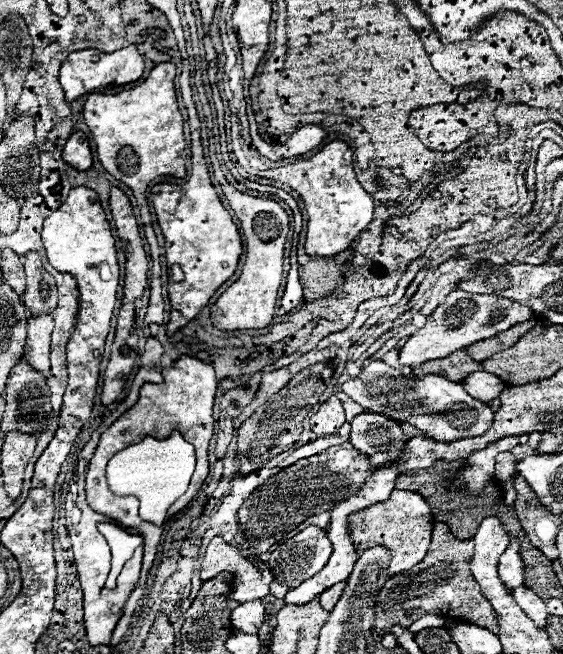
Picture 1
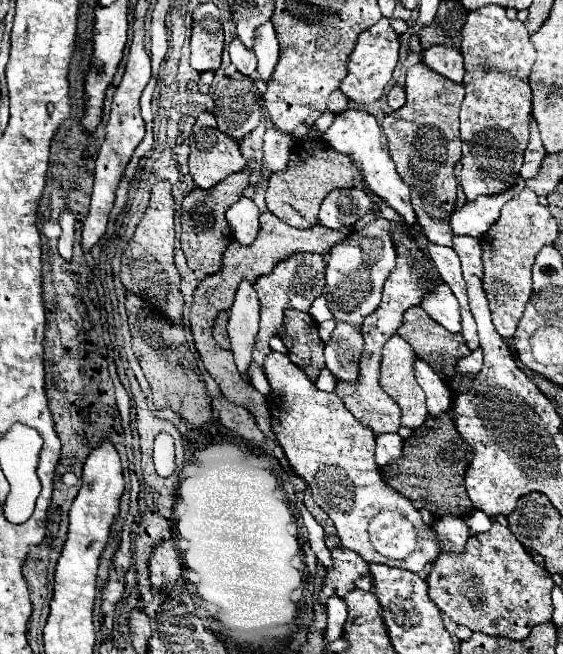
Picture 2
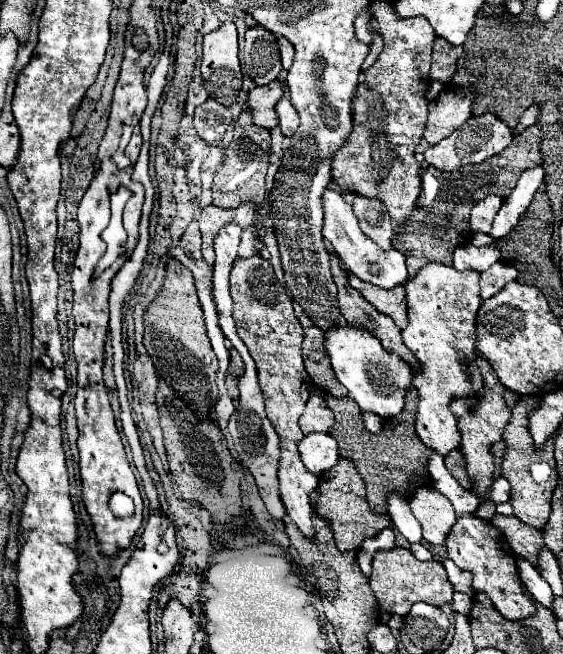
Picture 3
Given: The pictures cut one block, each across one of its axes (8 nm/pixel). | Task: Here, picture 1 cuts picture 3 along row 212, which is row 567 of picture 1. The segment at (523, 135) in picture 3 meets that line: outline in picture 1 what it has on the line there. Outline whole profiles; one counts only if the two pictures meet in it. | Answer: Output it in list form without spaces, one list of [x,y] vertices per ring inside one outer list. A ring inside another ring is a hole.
[[[436,522],[432,530],[432,544],[428,548],[426,558],[418,566],[390,576],[390,580],[378,592],[376,606],[374,606],[376,620],[372,624],[372,630],[376,634],[388,634],[396,624],[408,628],[414,620],[418,620],[418,616],[436,614],[446,618],[448,612],[452,612],[456,620],[476,624],[490,632],[496,632],[498,624],[496,624],[494,608],[480,594],[480,586],[470,572],[472,552],[474,552],[472,540],[456,540],[446,524]]]

